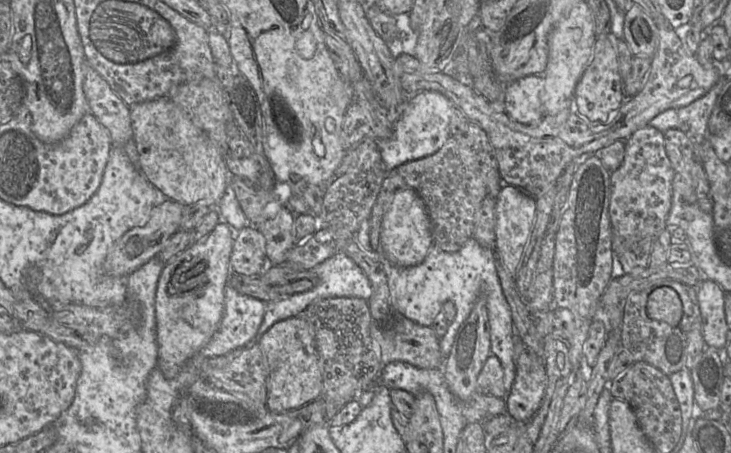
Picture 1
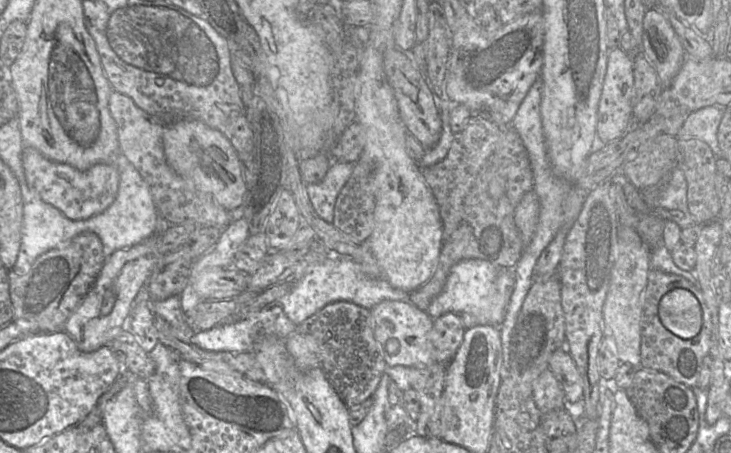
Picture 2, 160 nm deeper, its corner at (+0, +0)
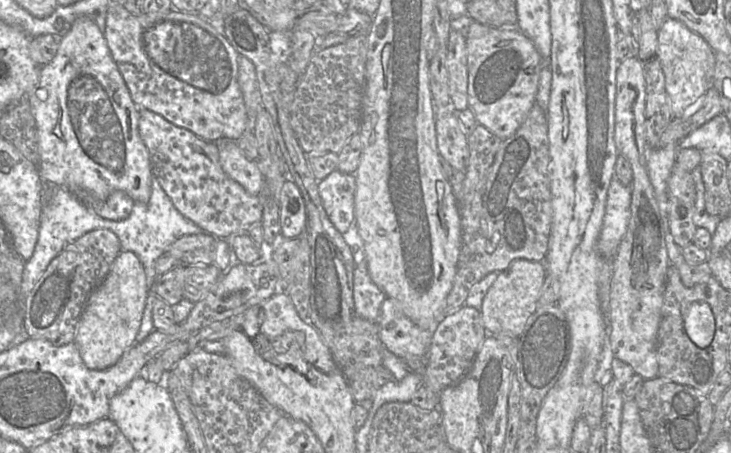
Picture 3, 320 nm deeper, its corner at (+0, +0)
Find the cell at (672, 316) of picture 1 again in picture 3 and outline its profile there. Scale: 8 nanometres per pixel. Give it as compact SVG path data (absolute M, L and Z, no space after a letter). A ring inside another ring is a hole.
M692 303L688 308L684 325L688 336L696 346L705 348L713 341L715 317L707 303Z

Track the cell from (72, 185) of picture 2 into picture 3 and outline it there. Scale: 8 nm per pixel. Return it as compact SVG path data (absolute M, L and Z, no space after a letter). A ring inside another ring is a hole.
M69 189L76 198L106 219L122 220L129 216L134 201L122 190L112 192L105 200L99 200L81 189Z

